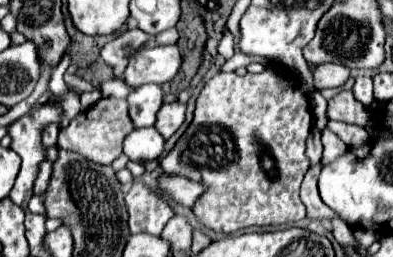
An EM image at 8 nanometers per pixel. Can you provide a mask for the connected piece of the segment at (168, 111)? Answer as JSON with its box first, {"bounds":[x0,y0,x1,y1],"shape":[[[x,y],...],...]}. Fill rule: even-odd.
{"bounds":[155,100,185,140],"shape":[[[175,100],[171,104],[161,106],[161,112],[157,112],[155,128],[167,140],[177,132],[177,128],[183,124],[183,120],[185,120],[185,104]]]}

